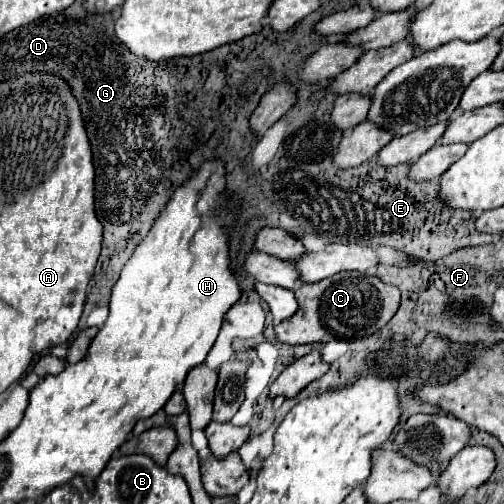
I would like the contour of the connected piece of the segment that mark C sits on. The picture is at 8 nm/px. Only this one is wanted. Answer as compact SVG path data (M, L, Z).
M341 272L315 284L303 284L295 290L299 310L275 324L275 336L285 344L309 344L329 340L357 340L379 332L399 308L399 290L381 282L373 274Z

